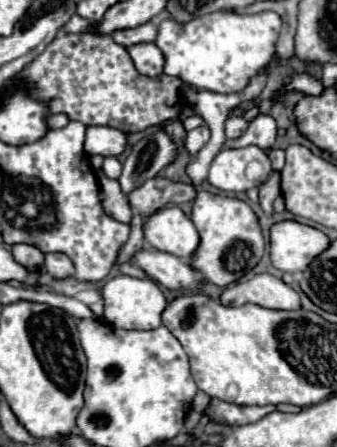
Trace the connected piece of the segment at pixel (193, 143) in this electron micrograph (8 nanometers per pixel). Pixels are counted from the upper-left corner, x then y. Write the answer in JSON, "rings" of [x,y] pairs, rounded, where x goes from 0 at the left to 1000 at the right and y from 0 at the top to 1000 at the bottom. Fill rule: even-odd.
{"rings":[[[591,282],[591,286],[567,291],[567,295],[555,295],[549,327],[555,327],[555,336],[567,340],[567,349],[579,349],[579,345],[620,318],[620,304],[626,304],[626,295],[620,295],[614,282]]]}

